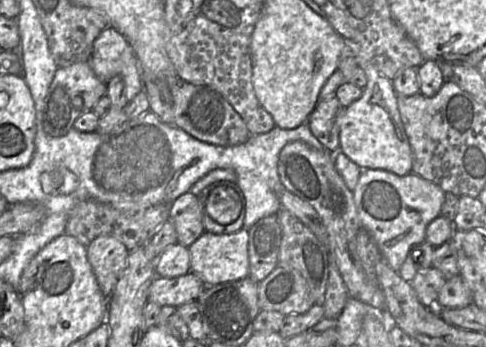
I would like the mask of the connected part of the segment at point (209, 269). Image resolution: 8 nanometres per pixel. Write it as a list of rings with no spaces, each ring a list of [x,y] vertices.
[[[242,228],[226,235],[204,232],[188,249],[191,271],[197,274],[207,286],[241,280],[249,275],[247,229]]]

